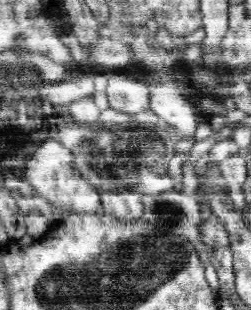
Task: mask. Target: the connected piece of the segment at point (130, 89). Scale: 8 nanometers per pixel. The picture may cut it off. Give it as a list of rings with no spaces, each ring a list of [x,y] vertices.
[[[108,74],[106,87],[109,107],[117,111],[136,114],[150,108],[149,88],[145,81],[125,74]]]

